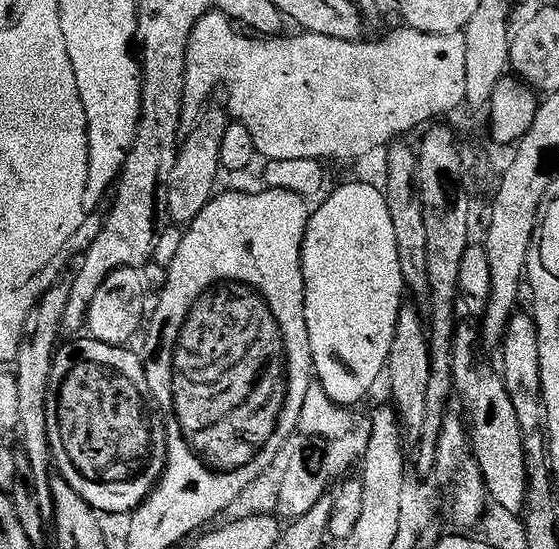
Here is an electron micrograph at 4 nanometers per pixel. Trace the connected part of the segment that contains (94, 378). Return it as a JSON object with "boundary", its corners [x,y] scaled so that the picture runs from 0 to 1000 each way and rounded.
{"boundary":[[[174,614],[148,616],[107,630],[97,645],[93,703],[111,701],[98,716],[98,765],[91,774],[98,816],[91,832],[100,860],[175,936],[231,938],[263,911],[292,860],[286,845],[259,847],[274,811],[259,761],[259,730],[270,719],[259,658],[229,630],[186,627]]]}

